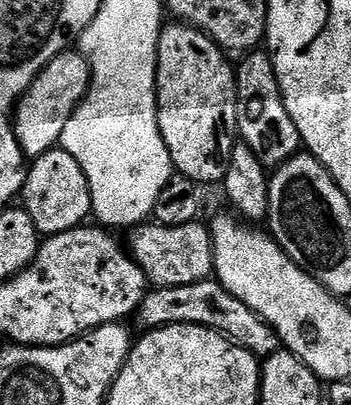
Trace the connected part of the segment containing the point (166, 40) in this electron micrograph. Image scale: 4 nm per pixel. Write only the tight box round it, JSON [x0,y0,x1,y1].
[157,21,239,185]

